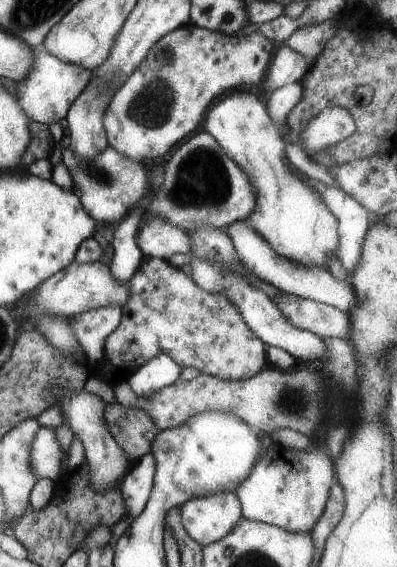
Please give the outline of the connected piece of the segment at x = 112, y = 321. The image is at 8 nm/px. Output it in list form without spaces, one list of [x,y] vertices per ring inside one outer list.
[[[107,305],[106,307],[99,307],[85,311],[71,317],[67,317],[74,330],[76,341],[83,347],[86,352],[86,360],[90,369],[97,368],[101,364],[103,356],[103,345],[105,337],[119,324],[121,307],[117,305]]]

